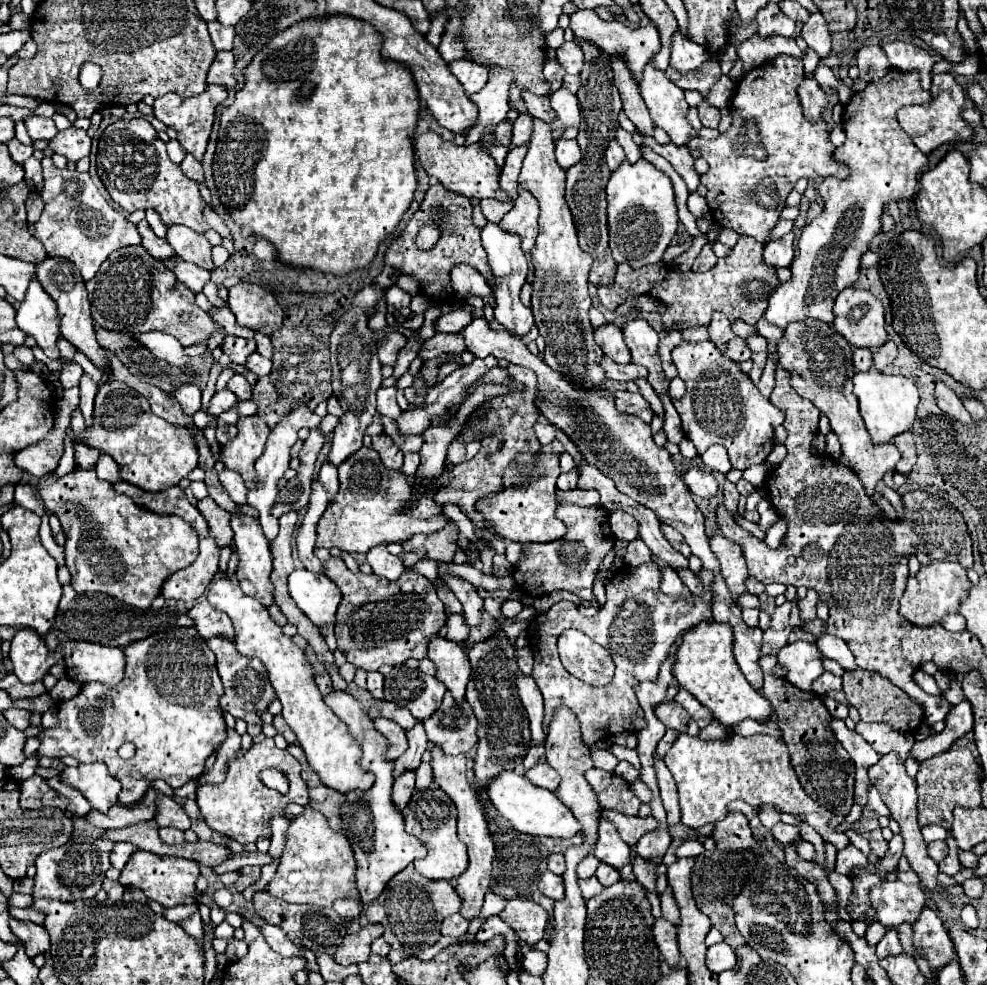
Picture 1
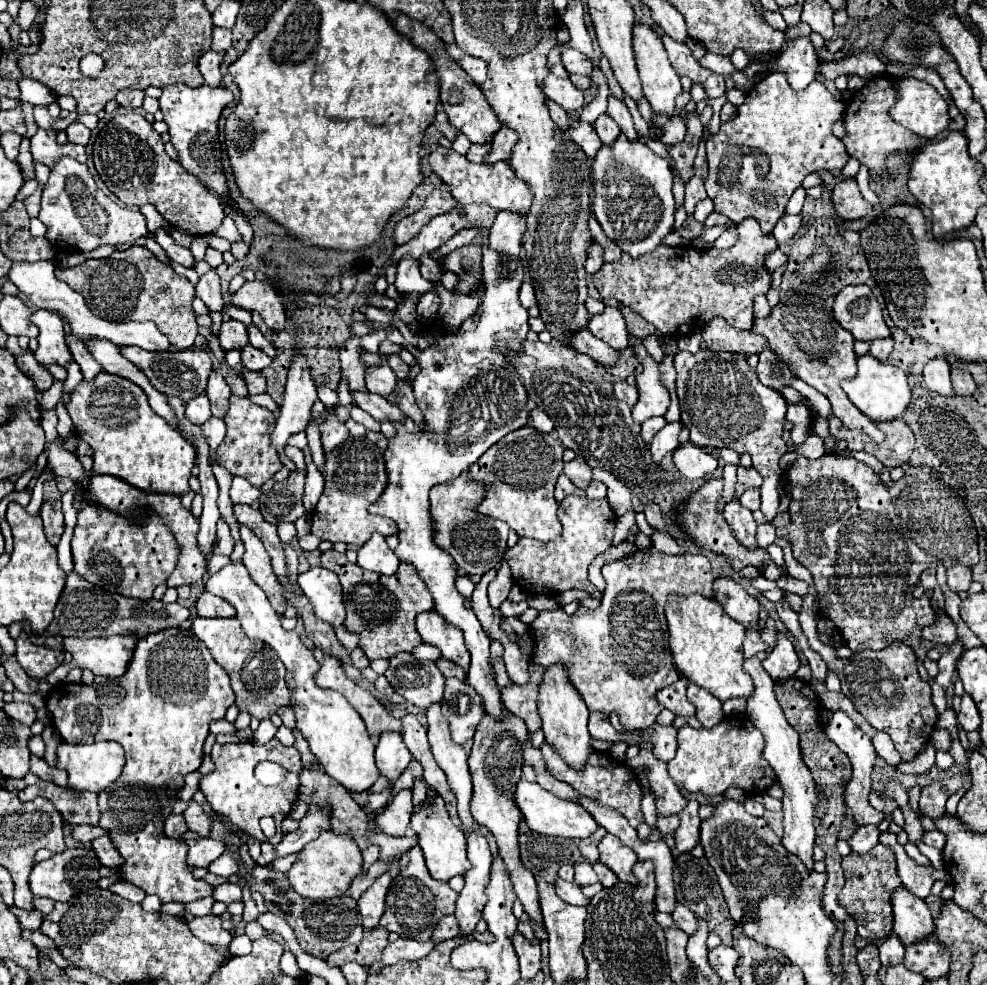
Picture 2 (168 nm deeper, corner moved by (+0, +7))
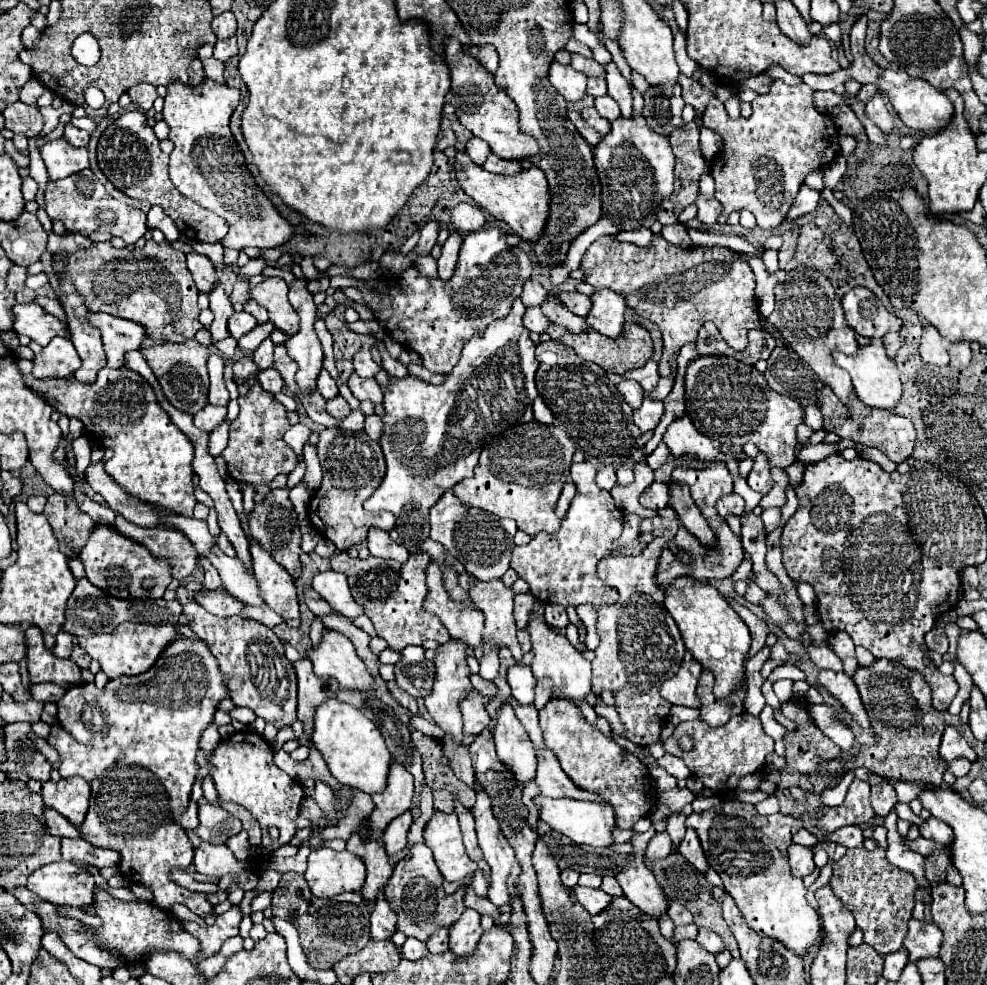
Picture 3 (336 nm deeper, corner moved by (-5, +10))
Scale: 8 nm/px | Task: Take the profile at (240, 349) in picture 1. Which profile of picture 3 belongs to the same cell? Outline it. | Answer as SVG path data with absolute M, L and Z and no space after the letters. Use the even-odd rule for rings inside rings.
M246 311L242 313L234 313L230 319L228 319L228 331L234 339L240 339L242 335L250 333L252 329L256 327L256 319L252 315L248 315Z

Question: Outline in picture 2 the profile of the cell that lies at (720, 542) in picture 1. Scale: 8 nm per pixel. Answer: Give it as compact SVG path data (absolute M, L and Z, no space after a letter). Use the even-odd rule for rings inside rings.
M717 578L713 584L713 592L715 592L715 600L727 610L727 614L733 620L743 624L745 630L751 624L757 624L761 606L737 582L733 582L731 578Z

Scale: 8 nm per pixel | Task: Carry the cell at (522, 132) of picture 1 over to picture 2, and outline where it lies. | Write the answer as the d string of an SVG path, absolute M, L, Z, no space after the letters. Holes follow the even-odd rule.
M503 126L503 128L495 134L495 138L493 138L491 150L489 150L489 154L485 156L485 162L487 162L487 164L495 164L495 162L501 162L501 160L507 162L507 160L511 158L511 152L513 152L515 142L517 142L517 134L515 134L511 128Z

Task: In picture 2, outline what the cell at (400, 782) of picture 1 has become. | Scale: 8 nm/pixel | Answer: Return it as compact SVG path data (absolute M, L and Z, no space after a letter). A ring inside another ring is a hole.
M401 790L387 806L387 810L375 816L375 824L379 826L381 832L387 832L387 836L405 836L411 814L413 814L411 790Z

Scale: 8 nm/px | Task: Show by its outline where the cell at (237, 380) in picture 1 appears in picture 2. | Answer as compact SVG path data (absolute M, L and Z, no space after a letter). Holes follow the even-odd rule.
M245 370L243 372L243 378L247 382L247 388L249 388L249 394L263 394L267 390L267 384L265 384L265 376L261 372L251 372L251 370Z

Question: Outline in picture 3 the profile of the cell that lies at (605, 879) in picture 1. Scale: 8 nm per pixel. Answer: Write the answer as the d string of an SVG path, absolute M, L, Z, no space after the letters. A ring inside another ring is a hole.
M608 873L604 879L602 879L602 885L600 885L600 889L602 891L606 891L608 895L620 895L622 893L622 889L620 889L620 885L618 885L618 881L616 881L616 877L612 875L612 873Z

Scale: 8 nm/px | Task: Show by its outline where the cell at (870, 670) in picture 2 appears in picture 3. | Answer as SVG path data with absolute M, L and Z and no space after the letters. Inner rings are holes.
M874 659L868 667L858 667L852 675L870 723L880 737L872 747L862 747L852 767L866 767L886 779L920 781L924 785L940 785L942 773L948 767L938 753L940 737L946 727L942 711L932 707L932 691L918 671L904 667L898 661Z

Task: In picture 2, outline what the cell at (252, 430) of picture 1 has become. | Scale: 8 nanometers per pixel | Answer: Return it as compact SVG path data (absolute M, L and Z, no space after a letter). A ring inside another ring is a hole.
M231 396L231 408L223 420L227 426L227 434L217 448L217 464L227 468L233 476L247 478L251 486L261 488L269 478L273 478L275 472L283 468L275 448L271 448L271 428L275 428L277 416L247 398Z

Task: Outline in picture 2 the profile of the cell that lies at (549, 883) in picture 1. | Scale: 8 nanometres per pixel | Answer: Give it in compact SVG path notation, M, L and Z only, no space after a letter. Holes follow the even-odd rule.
M557 878L555 888L557 888L557 894L561 896L561 900L565 900L573 906L587 906L589 904L589 898L581 892L581 888L575 882L565 882L565 880Z

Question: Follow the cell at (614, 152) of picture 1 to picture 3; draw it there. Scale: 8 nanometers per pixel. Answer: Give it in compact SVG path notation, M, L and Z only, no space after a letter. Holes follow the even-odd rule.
M602 95L602 97L596 97L596 111L600 117L608 119L610 123L614 123L618 117L620 117L620 109L616 105L616 101L608 95Z

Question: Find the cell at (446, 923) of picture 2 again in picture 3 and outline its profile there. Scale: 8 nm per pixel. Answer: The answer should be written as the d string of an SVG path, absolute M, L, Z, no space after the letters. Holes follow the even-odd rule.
M446 927L438 929L436 933L432 933L432 937L428 939L428 951L430 953L444 953L448 951L448 937L450 937L450 931Z

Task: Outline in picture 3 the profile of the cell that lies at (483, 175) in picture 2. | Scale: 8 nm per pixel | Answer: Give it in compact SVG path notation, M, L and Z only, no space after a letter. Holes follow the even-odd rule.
M456 153L454 169L456 169L460 187L482 209L486 209L498 221L504 221L506 225L510 225L522 239L536 241L536 237L542 233L544 221L548 217L548 203L550 203L546 175L538 167L522 169L516 175L496 175L496 173L484 171L480 165L470 161L470 157L466 153Z

